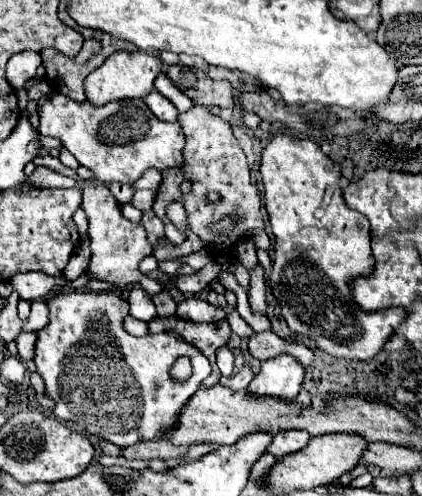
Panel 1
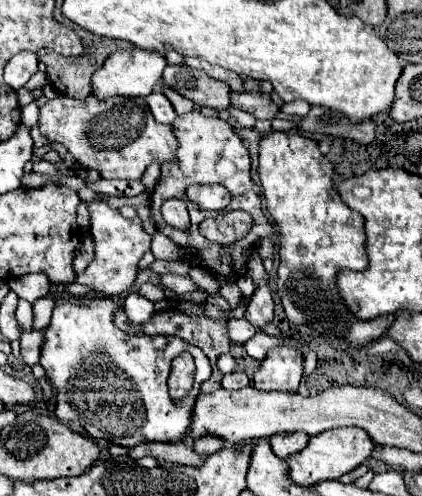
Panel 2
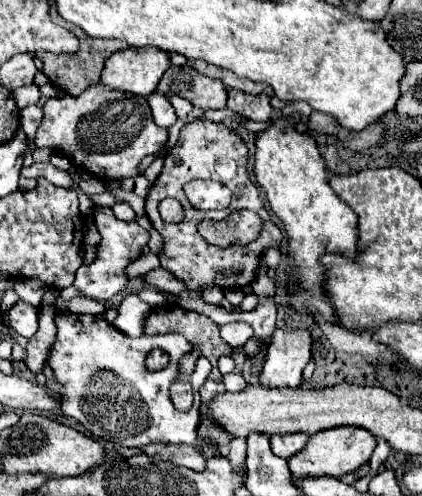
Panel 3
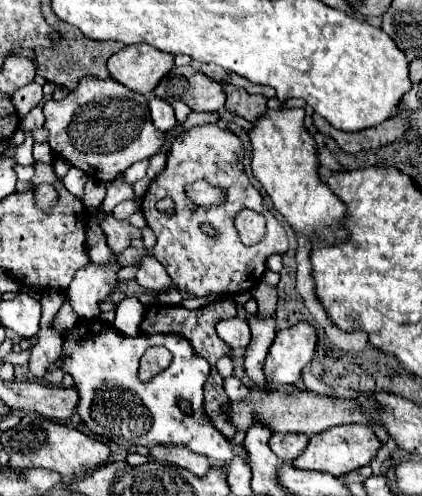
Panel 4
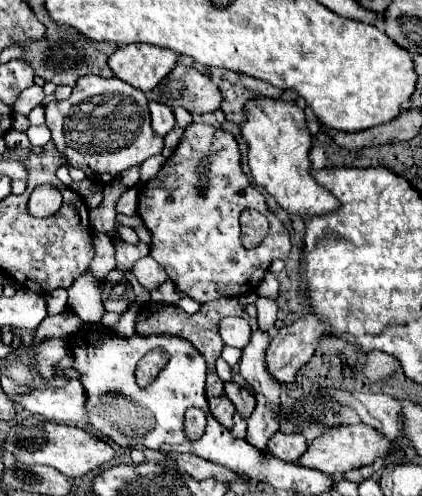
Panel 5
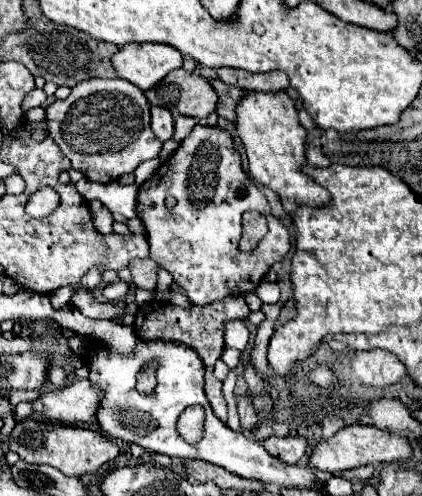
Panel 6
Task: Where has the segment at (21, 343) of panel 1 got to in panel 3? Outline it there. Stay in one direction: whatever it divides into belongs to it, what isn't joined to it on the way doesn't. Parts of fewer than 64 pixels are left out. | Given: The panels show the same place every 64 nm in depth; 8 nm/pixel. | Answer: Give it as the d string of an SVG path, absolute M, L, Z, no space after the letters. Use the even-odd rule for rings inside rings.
M50 288L50 290L46 290L46 294L42 296L42 304L40 304L40 308L42 308L42 312L40 312L40 326L38 326L38 332L28 340L28 346L26 346L24 364L26 364L28 370L34 372L34 374L42 372L52 344L54 344L54 338L56 338L54 314L56 314L58 294L60 294L58 290Z

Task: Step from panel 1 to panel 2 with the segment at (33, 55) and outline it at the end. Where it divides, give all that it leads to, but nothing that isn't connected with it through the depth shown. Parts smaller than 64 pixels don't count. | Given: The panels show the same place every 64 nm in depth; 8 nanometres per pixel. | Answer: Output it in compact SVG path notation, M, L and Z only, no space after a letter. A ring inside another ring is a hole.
M18 52L4 68L4 80L14 90L26 86L26 82L38 70L38 58L34 52Z

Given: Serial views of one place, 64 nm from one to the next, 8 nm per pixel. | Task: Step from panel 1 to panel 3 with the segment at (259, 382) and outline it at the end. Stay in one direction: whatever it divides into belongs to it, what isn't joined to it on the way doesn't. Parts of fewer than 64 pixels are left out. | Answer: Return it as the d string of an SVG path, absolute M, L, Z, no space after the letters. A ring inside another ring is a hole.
M276 328L258 378L262 386L268 388L296 388L302 382L302 370L306 368L310 358L312 336L308 330Z

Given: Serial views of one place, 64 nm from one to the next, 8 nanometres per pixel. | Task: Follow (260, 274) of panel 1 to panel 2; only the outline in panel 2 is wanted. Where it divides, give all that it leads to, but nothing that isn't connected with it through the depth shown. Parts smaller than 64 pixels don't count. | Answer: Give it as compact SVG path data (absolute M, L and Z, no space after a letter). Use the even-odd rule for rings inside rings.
M260 284L260 288L252 294L252 302L250 302L244 318L252 326L258 326L258 330L272 322L272 318L274 318L274 302L272 302L270 288L266 284Z

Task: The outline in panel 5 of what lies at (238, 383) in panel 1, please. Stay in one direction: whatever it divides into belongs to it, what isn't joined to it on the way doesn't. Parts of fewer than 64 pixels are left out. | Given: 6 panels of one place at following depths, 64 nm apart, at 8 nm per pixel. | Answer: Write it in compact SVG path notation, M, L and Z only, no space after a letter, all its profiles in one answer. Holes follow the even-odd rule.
M226 382L224 388L226 388L226 396L234 402L236 410L238 410L244 418L248 418L248 414L252 414L254 406L256 406L256 400L254 400L254 396L250 394L250 390L244 388L244 386L238 386L236 382Z

